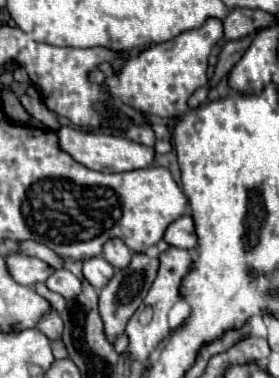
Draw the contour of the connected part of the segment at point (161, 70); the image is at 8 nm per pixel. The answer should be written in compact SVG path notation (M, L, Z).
M209 18L201 28L179 34L171 42L155 44L135 58L129 58L121 68L121 74L107 78L105 86L109 94L123 100L135 110L149 112L161 118L175 118L187 110L187 98L201 86L207 84L207 58L211 48L223 36L223 22Z

